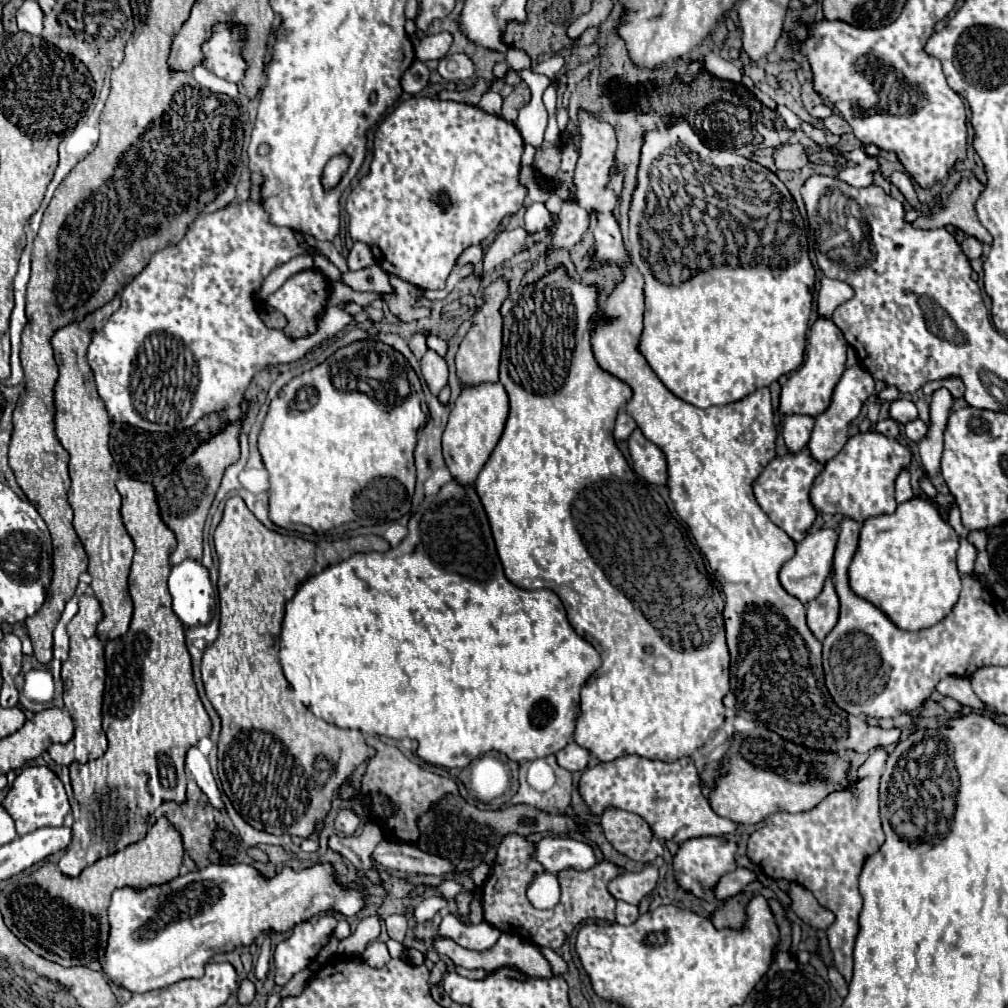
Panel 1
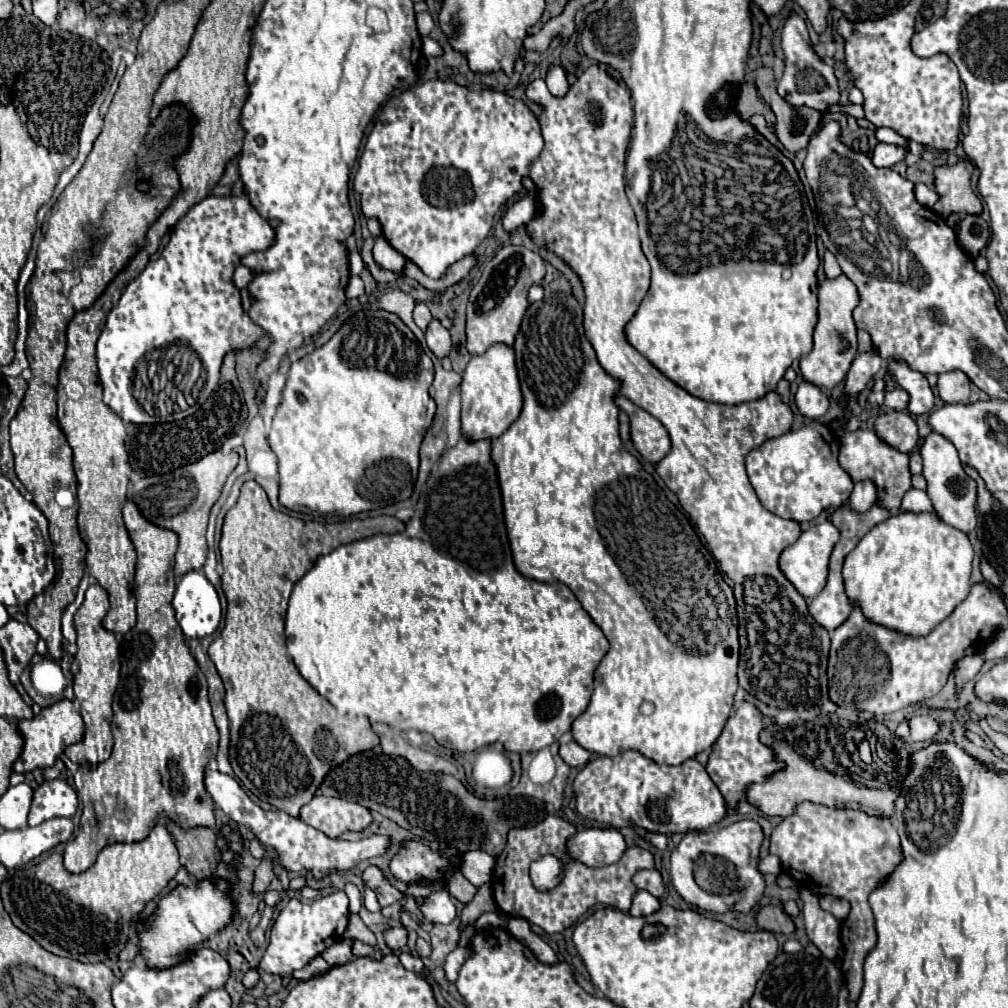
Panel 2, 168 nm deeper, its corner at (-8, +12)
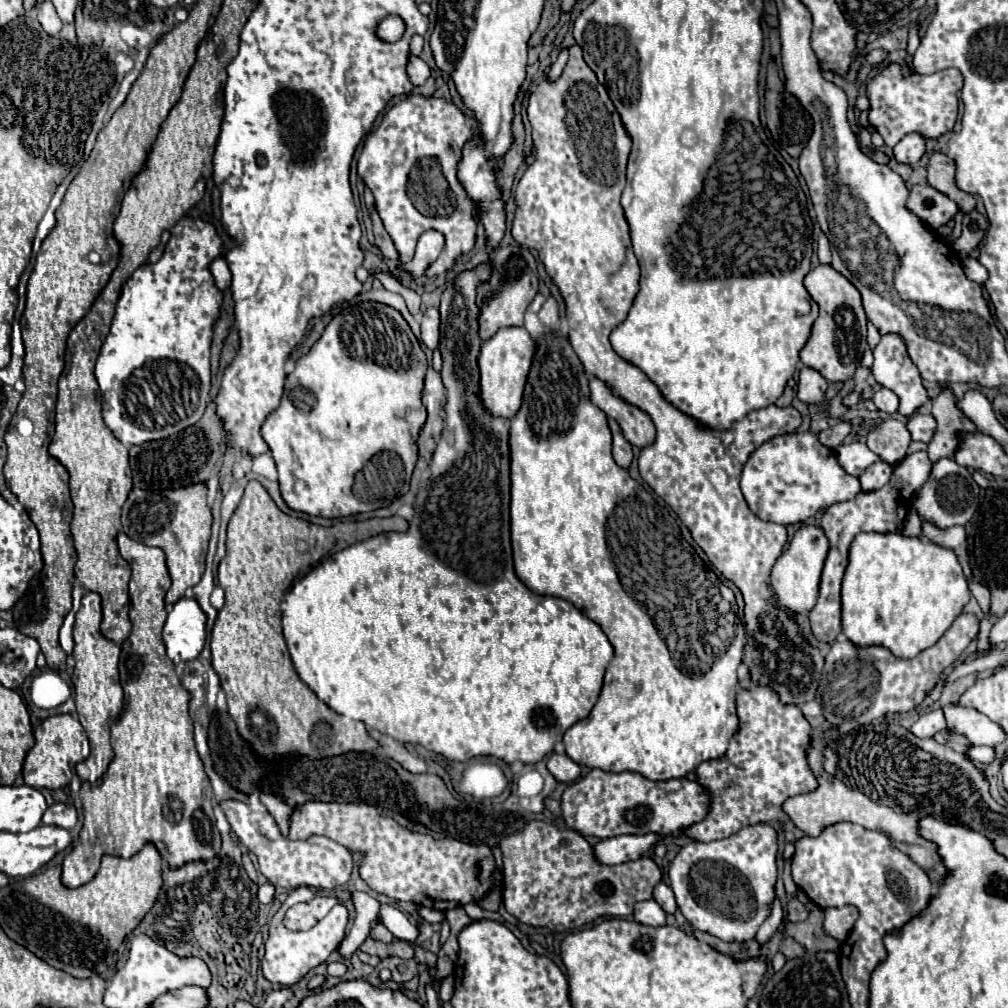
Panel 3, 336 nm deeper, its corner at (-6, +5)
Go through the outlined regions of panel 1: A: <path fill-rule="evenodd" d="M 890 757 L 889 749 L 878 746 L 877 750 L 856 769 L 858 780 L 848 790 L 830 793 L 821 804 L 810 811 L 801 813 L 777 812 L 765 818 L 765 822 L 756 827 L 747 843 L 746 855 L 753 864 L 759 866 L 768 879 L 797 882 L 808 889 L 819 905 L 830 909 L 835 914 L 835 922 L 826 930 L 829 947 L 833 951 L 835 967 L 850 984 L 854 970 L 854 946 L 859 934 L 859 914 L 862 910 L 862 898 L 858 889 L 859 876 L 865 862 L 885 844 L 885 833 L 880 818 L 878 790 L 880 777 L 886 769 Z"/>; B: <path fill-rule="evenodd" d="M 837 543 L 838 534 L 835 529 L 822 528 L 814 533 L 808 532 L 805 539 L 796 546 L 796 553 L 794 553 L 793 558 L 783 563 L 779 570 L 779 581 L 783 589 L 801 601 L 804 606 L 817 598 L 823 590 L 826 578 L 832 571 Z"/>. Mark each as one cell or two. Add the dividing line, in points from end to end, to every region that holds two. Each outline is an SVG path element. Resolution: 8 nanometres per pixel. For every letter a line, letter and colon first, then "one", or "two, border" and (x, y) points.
A: one
B: one

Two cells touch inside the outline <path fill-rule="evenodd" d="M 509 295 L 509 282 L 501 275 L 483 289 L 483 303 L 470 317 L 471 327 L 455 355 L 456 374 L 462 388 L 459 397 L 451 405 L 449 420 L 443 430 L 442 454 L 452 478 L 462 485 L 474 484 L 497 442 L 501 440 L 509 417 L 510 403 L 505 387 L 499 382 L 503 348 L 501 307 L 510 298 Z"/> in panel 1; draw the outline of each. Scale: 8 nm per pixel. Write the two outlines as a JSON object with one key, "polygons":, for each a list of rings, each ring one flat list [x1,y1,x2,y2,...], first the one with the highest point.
{"polygons":[[[501,277,483,289,483,303,470,317,471,327,461,341,455,355,456,374,461,385,478,385,482,382,497,382,500,378,500,357,502,353,503,316,501,307,510,298,509,282]],[[482,382,478,385,462,385,459,397,451,405,449,420,442,434,442,454,452,478,462,485,474,484,483,465,501,440,510,403,502,383]]]}

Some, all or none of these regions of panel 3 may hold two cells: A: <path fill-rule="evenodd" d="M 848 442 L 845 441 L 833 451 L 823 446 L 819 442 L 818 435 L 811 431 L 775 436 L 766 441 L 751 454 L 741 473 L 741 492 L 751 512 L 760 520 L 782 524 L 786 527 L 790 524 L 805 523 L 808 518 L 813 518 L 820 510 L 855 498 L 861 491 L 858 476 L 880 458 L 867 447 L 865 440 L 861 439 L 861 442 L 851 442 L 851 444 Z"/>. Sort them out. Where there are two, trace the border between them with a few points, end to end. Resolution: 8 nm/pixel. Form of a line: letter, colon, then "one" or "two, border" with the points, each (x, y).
A: two, border (834, 451), (836, 461), (848, 473), (857, 477)

